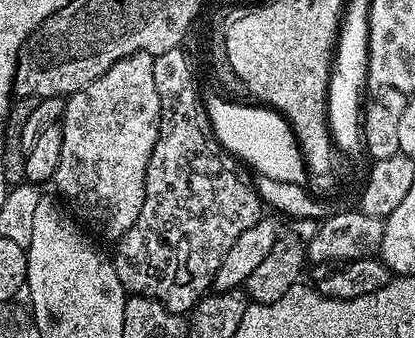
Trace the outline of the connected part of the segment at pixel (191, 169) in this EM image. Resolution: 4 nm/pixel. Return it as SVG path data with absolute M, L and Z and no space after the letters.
M182 46L174 47L156 55L153 61L153 81L157 81L157 97L161 101L159 136L149 157L141 213L137 221L133 221L133 229L118 240L116 247L119 248L113 254L117 277L121 277L121 285L126 291L131 295L155 299L175 315L190 312L212 290L217 269L221 269L221 261L225 253L229 253L233 241L237 241L245 229L257 225L265 211L256 184L247 180L248 172L244 164L228 152L214 135L210 118L203 107L201 87L195 84L191 59L183 50Z

